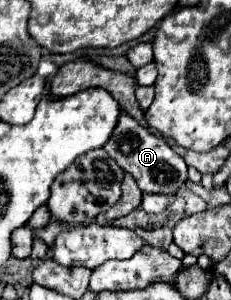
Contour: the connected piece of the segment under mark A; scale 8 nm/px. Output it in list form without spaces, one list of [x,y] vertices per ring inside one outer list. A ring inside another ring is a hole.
[[[126,112],[120,114],[110,140],[104,144],[104,150],[110,154],[112,160],[116,160],[116,164],[124,172],[128,172],[136,180],[136,184],[142,192],[174,196],[180,190],[180,186],[184,186],[188,180],[188,166],[186,166],[184,158],[178,156],[162,136],[148,132],[148,128],[140,126]]]

